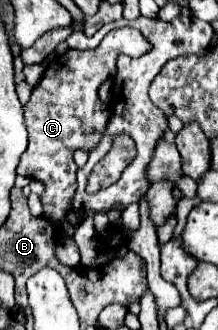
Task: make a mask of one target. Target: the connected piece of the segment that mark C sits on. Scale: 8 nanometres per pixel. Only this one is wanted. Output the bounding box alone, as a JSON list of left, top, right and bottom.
[18,27,150,223]

